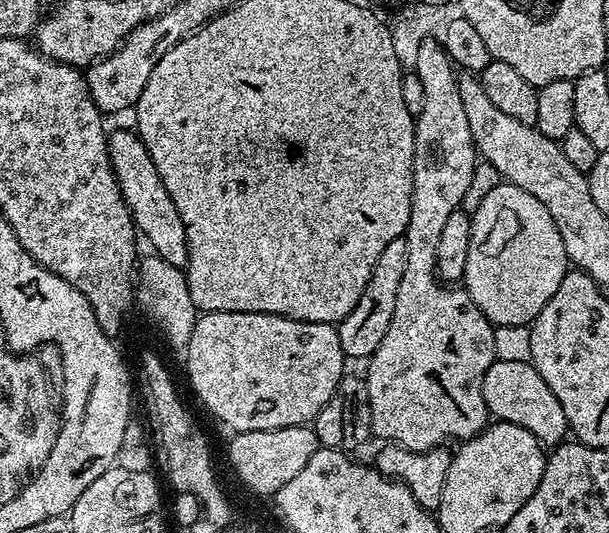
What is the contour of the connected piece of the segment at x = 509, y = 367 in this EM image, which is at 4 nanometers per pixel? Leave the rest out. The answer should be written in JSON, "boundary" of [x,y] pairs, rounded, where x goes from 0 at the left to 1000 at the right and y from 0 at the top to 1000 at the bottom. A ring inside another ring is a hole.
{"boundary":[[[810,675],[805,694],[798,694],[791,709],[791,747],[801,764],[803,782],[870,807],[895,842],[905,844],[928,831],[934,816],[929,775],[923,771],[916,747],[910,747],[890,702],[883,702],[880,689],[865,675]]]}

